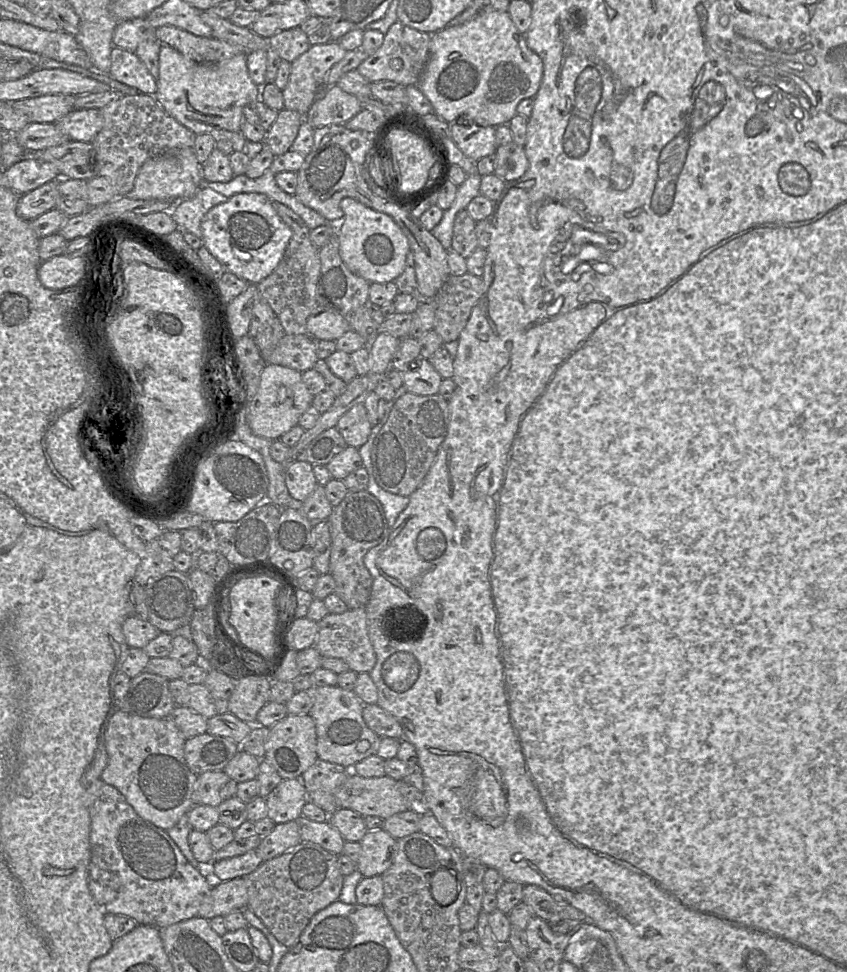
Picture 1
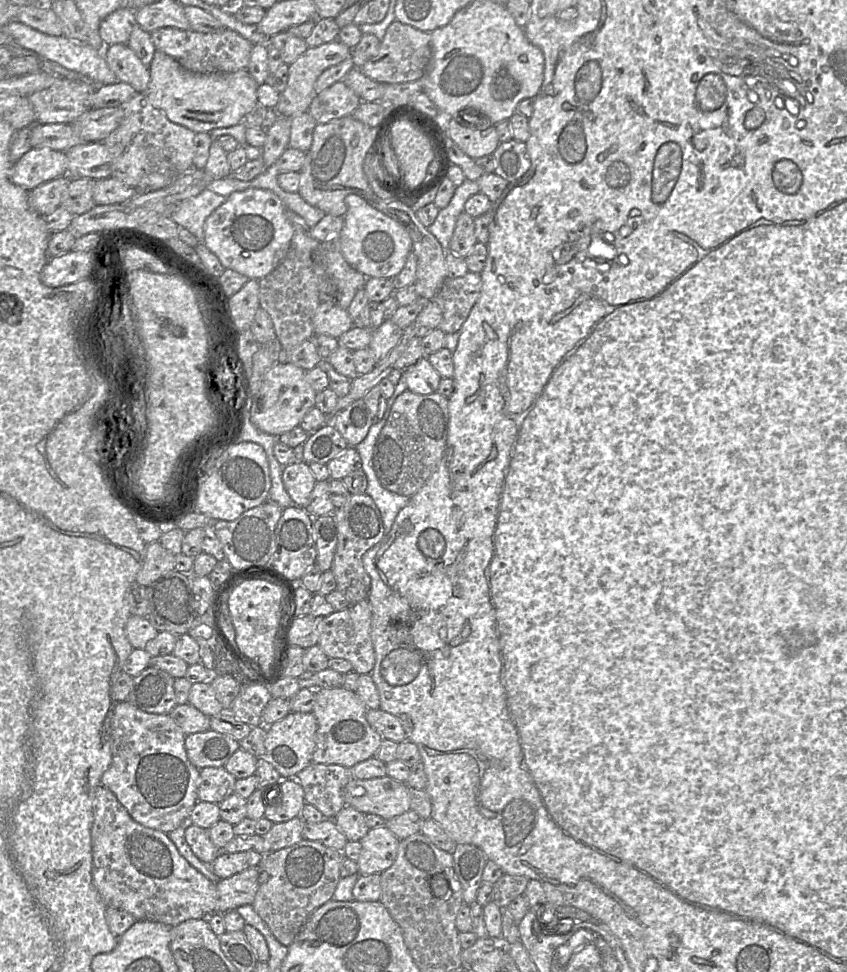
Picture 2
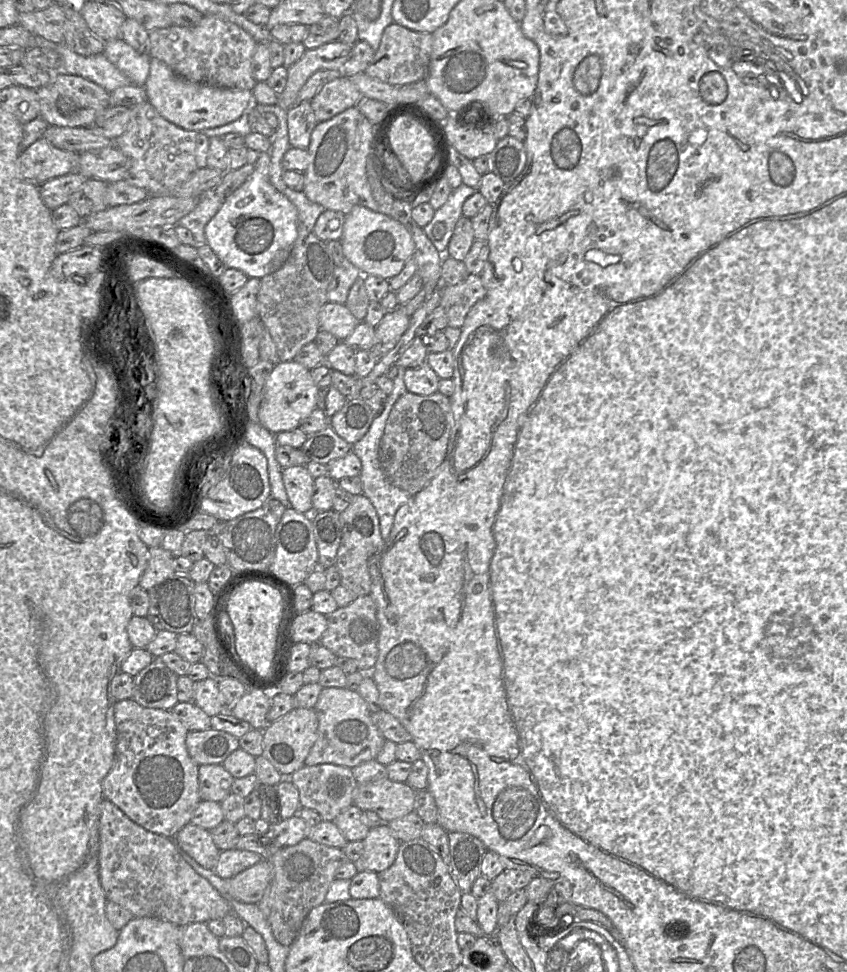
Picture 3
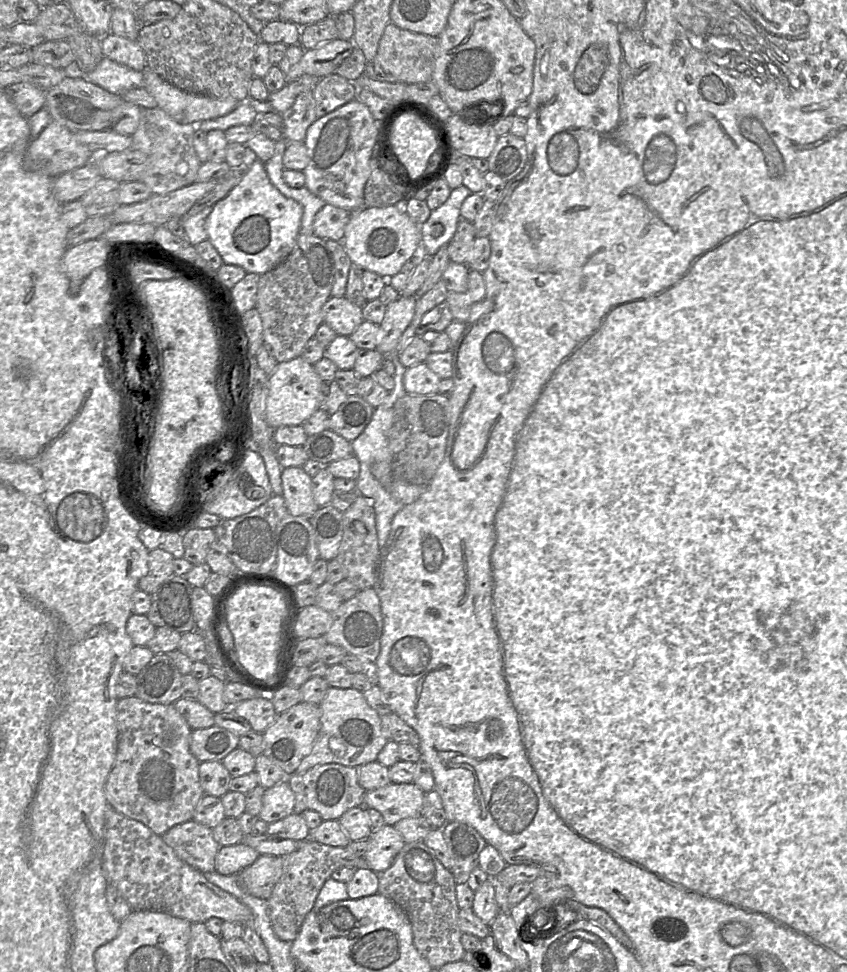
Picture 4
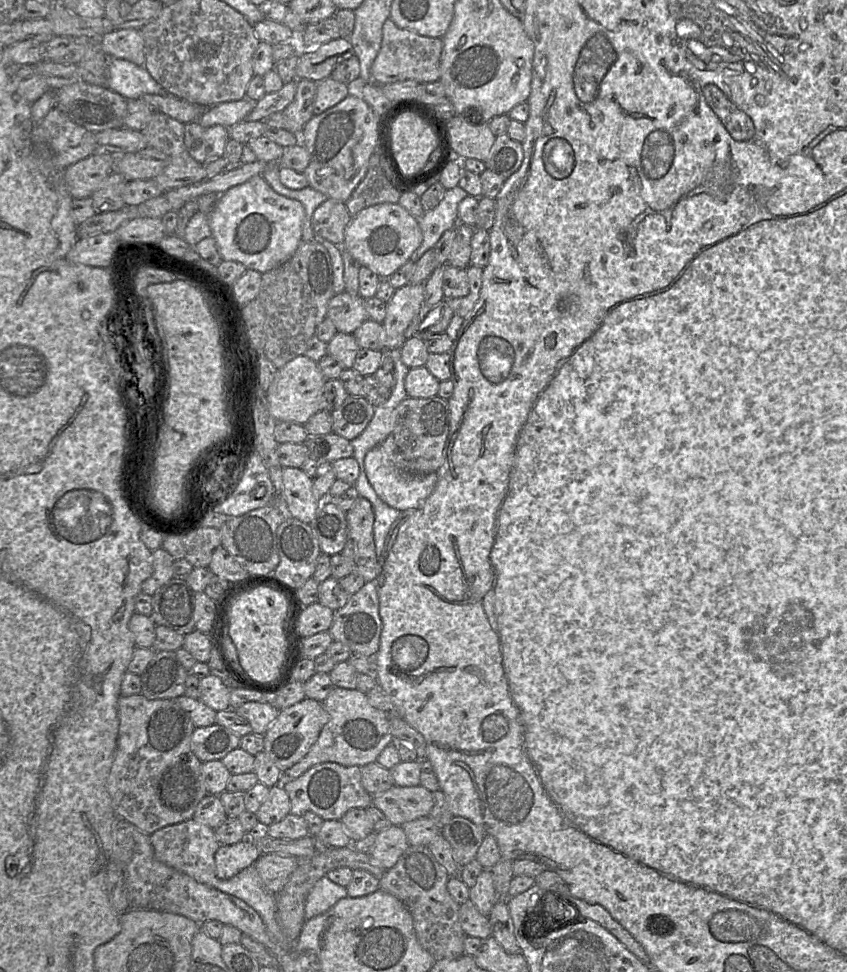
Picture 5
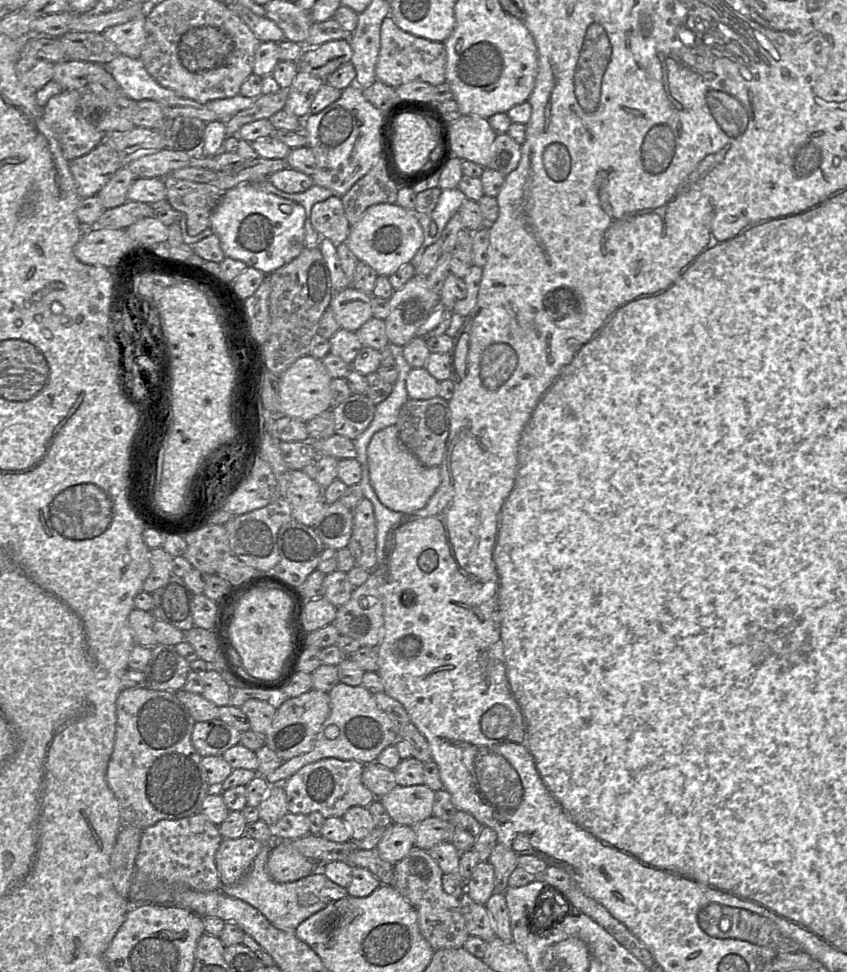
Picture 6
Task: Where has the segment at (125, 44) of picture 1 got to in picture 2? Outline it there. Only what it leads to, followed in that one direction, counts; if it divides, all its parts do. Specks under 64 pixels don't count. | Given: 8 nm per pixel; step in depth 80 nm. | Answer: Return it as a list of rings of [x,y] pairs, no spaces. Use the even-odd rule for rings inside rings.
[[[122,6],[109,14],[100,24],[99,34],[105,46],[127,44],[134,27],[138,25],[135,10]]]

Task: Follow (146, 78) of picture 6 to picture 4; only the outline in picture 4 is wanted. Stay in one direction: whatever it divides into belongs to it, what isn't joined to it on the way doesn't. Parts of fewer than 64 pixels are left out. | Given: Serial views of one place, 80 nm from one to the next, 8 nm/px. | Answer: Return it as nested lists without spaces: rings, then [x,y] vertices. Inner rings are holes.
[[[105,56],[96,68],[88,73],[81,72],[76,61],[65,69],[68,75],[78,75],[116,95],[122,95],[133,88],[144,87],[143,71],[136,71]]]

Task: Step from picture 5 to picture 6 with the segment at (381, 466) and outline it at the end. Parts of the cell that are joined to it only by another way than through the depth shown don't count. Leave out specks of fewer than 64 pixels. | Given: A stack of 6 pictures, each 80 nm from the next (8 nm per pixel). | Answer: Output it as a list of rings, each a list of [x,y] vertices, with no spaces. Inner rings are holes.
[[[396,425],[377,431],[367,446],[370,483],[380,502],[392,511],[409,514],[422,509],[441,483],[440,466],[424,466],[398,437]]]

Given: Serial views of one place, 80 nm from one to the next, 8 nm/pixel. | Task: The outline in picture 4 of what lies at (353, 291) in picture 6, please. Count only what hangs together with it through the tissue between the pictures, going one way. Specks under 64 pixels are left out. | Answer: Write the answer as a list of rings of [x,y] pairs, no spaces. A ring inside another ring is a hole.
[[[345,296],[330,297],[323,306],[323,321],[337,335],[350,336],[364,321],[362,307],[353,304]]]

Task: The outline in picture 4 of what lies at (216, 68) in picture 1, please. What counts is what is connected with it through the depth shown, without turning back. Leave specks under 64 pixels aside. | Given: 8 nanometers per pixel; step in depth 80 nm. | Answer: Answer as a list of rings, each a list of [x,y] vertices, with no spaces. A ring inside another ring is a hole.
[[[146,68],[144,88],[155,98],[157,106],[175,120],[194,124],[232,112],[239,103],[234,99],[216,99],[183,91]]]

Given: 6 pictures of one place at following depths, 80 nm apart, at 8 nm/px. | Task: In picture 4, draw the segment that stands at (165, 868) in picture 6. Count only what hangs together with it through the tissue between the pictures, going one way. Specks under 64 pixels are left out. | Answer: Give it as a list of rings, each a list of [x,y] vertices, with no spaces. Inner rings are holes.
[[[194,820],[170,828],[161,835],[183,862],[201,873],[215,871],[215,857],[221,845],[214,839],[213,829]]]

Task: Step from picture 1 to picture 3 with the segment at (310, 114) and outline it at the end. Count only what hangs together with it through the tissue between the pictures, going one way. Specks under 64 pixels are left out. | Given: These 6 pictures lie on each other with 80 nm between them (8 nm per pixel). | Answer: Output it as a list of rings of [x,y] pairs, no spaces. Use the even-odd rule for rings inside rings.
[[[342,75],[325,84],[310,100],[318,122],[326,121],[356,106],[362,95],[351,79]]]

